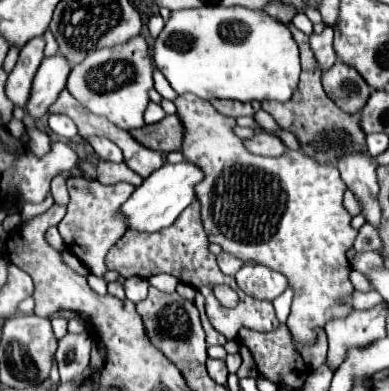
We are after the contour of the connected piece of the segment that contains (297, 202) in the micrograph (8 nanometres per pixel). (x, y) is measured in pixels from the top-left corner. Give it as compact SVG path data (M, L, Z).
M186 93L174 99L176 115L186 129L182 139L184 161L194 161L204 171L204 179L194 187L196 199L200 201L202 223L208 241L218 243L222 251L240 259L246 265L266 265L282 275L286 275L288 285L294 291L292 311L286 321L292 343L296 351L306 345L314 345L316 331L324 329L326 321L334 317L346 317L352 307L342 299L354 293L350 281L350 263L346 251L354 245L356 231L350 227L350 213L342 205L342 195L346 191L344 181L334 165L318 165L314 159L306 157L302 151L286 151L282 157L262 157L252 155L244 149L242 141L234 135L232 127L236 121L232 117L220 115L208 101Z

